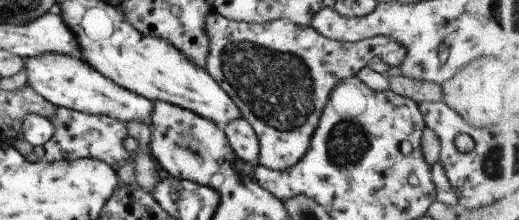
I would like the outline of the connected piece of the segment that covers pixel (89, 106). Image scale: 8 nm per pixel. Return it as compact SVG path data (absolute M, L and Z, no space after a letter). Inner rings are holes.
M41 54L23 60L23 64L27 76L26 85L53 106L89 115L109 116L119 120L121 124L139 120L141 124L151 128L152 103L105 78L85 61L65 54Z

